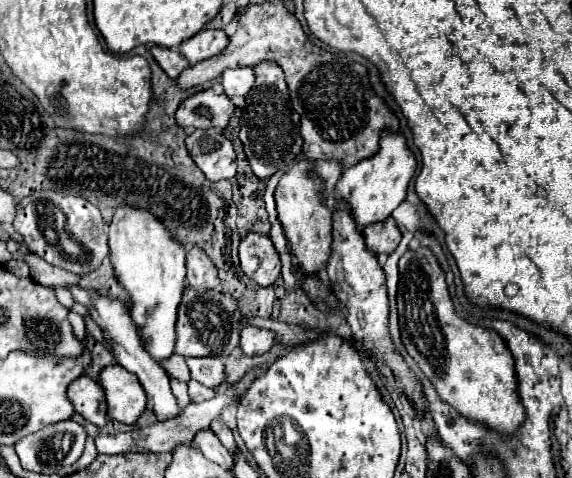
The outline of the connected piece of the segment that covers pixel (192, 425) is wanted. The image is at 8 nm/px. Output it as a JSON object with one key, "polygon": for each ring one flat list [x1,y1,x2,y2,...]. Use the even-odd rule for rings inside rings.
{"polygon":[[252,370,252,372,248,372,238,384,234,384,232,388,228,388,224,394,216,394,212,400,208,400,208,402,200,402,200,404,188,404,184,410,182,410,182,414,180,414,180,418,176,418,176,420,166,420,166,422,156,422,154,426,148,426,148,428,132,428,132,430,128,430,128,432,122,432,122,434,98,434,96,436,96,448,98,448,98,452,100,454,124,454,124,452,170,452,176,444,180,444,180,442,192,442,192,438,194,438,194,434,198,432,198,430,202,430,202,428,208,428,210,426,210,422,216,418,216,416,220,416,220,412,222,412,222,408,232,400,232,398,236,398,236,396,240,396,240,394,244,394,246,392,246,388,250,386,250,382,252,382,252,378,256,378,260,372,258,370]]}

